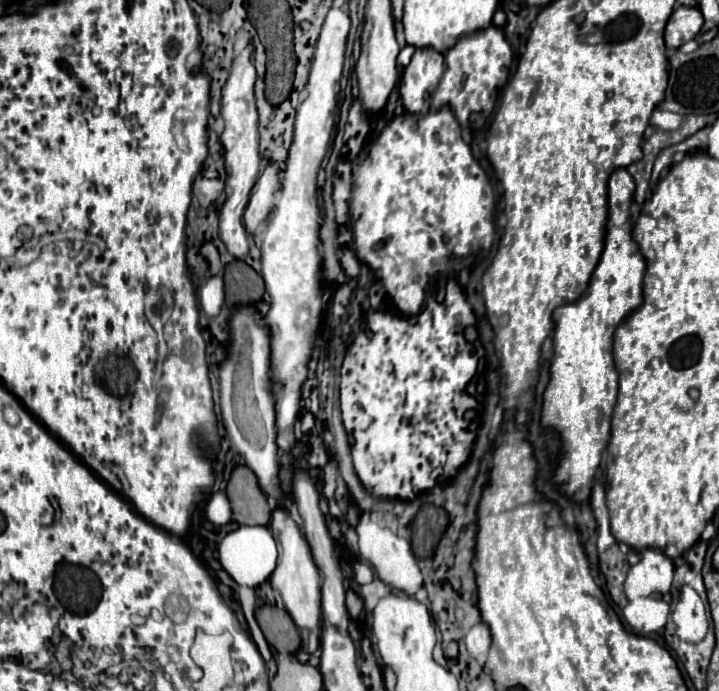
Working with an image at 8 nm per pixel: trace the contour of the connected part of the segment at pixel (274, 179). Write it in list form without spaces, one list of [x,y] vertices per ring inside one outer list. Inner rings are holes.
[[[269,161],[267,167],[261,171],[257,183],[251,189],[251,201],[243,213],[243,223],[247,225],[247,233],[255,233],[259,225],[265,221],[267,213],[273,207],[273,195],[279,189],[279,165]]]

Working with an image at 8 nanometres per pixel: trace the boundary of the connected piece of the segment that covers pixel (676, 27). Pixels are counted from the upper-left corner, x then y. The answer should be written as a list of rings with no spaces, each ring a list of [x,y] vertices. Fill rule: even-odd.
[[[679,7],[669,17],[664,30],[664,41],[667,49],[679,49],[683,43],[695,39],[701,31],[703,15],[697,7]]]

